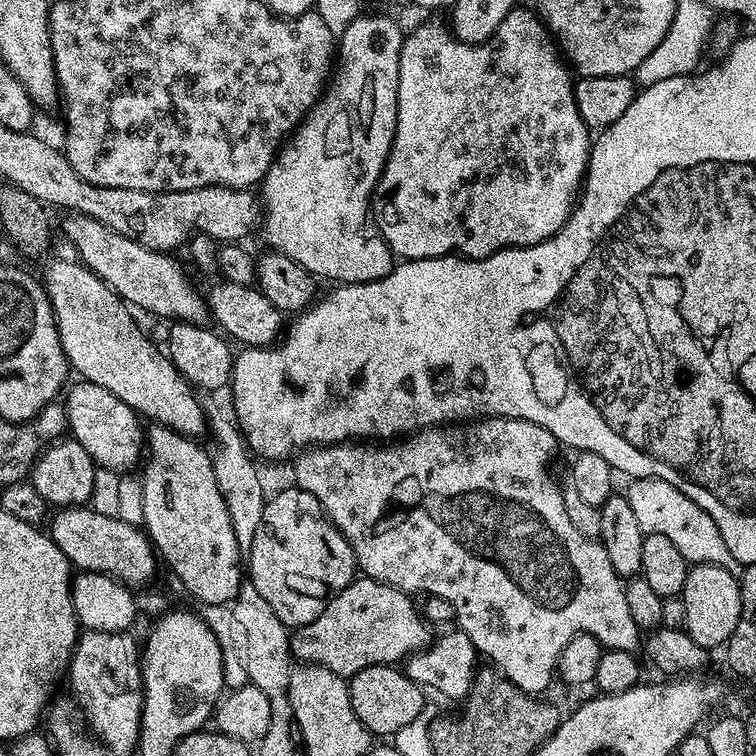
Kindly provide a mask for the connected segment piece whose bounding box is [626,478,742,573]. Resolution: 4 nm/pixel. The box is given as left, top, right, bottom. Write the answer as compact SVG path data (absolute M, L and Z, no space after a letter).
M658 478L633 479L626 489L630 510L634 510L634 518L638 518L638 526L644 533L653 532L670 538L678 551L687 558L689 565L713 564L722 566L722 570L739 573L741 564L726 550L726 542L722 542L722 534L718 534L718 526L702 506L698 506L686 494L682 494L670 482L662 482Z

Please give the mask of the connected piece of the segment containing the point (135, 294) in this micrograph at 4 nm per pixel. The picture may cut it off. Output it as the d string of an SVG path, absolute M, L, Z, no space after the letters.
M70 212L65 216L62 232L74 246L75 255L110 285L125 303L181 323L201 324L207 321L210 314L207 299L198 292L173 255L142 247L88 215Z

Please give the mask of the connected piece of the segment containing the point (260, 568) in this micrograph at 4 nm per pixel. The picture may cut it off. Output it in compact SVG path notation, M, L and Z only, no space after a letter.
M295 486L265 499L262 522L258 522L254 542L246 553L246 572L252 575L254 590L270 602L270 610L292 630L314 622L329 599L358 576L350 542L333 526L318 498Z

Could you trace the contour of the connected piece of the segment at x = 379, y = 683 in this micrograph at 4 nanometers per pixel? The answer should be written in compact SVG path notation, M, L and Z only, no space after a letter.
M375 664L360 670L348 682L351 694L351 705L358 720L366 726L368 732L375 737L393 736L400 728L417 721L424 708L423 688L413 682L405 673L395 665Z

